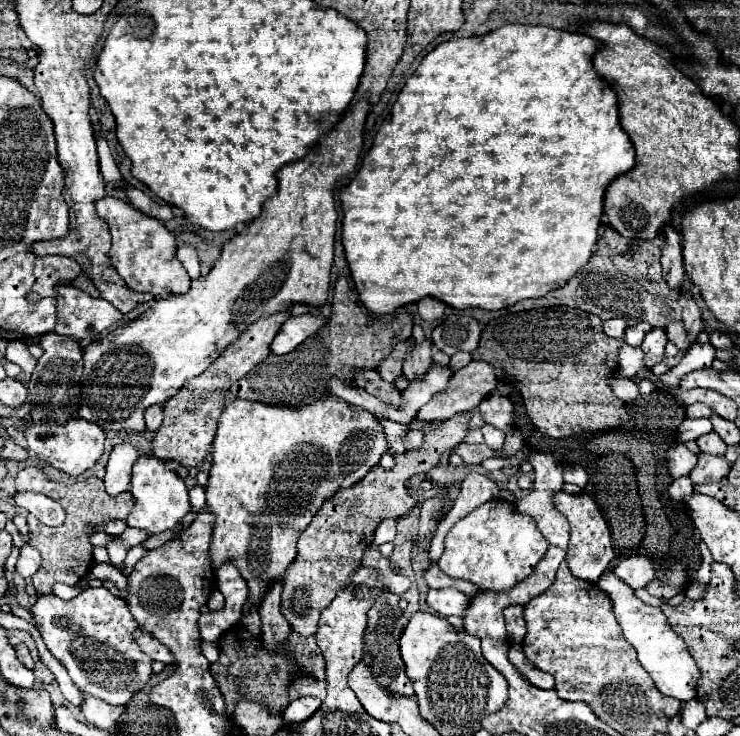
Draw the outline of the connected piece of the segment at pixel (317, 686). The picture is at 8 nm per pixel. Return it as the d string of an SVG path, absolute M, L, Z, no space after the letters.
M299 678L299 682L291 682L291 690L289 690L289 700L297 700L301 696L317 696L323 698L325 696L325 682L323 680L315 680L315 678Z

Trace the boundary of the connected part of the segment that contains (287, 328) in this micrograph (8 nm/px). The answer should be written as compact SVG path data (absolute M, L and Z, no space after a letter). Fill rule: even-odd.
M301 314L301 316L289 316L289 320L281 326L279 334L275 336L271 350L273 354L289 354L293 352L301 342L305 342L309 336L317 334L319 328L323 328L325 318L313 316L313 314Z

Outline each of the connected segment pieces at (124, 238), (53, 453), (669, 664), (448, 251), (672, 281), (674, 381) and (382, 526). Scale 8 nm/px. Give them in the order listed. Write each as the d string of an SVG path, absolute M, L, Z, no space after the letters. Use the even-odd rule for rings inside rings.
M105 196L95 202L99 216L109 224L113 244L109 250L109 260L125 280L125 284L135 292L151 292L153 296L169 296L169 294L185 294L189 290L189 274L183 264L175 258L177 242L175 236L155 218L139 212L131 204Z
M69 418L65 424L47 424L47 422L25 422L23 436L27 440L27 448L45 464L69 474L79 476L93 468L101 454L103 454L103 442L105 434L95 422L87 422L83 418Z
M613 572L603 574L597 580L597 586L611 598L613 612L623 628L623 636L627 638L627 642L631 642L635 646L635 650L639 654L639 662L651 674L655 686L665 696L671 696L671 698L677 698L683 702L695 698L695 686L699 680L699 666L695 666L695 660L687 652L683 638L679 638L671 630L671 626L667 624L665 614L657 606L649 606L649 604L641 602L639 598L635 598L633 590L627 588L627 584L623 584Z
M507 24L507 26L501 26L489 34L483 34L483 36L471 36L471 38L453 38L449 42L443 42L439 44L435 50L431 50L419 64L419 68L415 70L415 74L407 80L407 84L403 86L403 90L399 92L399 98L397 102L393 104L391 108L391 118L383 122L383 126L379 128L375 140L373 140L373 146L371 150L365 154L363 162L361 162L361 168L357 172L357 176L341 188L339 192L339 198L341 198L341 208L343 208L343 248L345 248L345 258L347 258L347 264L349 264L349 270L351 270L351 276L353 276L353 282L355 282L355 290L359 294L359 300L363 302L363 306L373 312L373 314L379 314L379 316L387 316L387 314L393 314L397 308L405 306L405 304L411 304L411 302L419 302L421 298L427 298L427 296L433 296L441 302L445 302L447 306L451 308L457 308L457 310L465 310L465 308L483 308L483 310L501 310L501 308L507 308L507 306L513 306L517 304L519 300L525 300L525 298L539 298L555 288L563 288L567 284L567 278L571 278L593 254L593 246L597 242L597 230L599 230L599 224L601 224L601 214L603 214L603 194L605 194L605 188L607 184L615 178L615 174L625 174L627 170L631 170L635 166L635 148L629 140L629 136L623 132L621 124L619 124L619 106L617 106L617 94L613 92L613 88L601 80L597 76L597 72L593 70L593 64L591 64L591 58L597 50L599 42L589 38L589 36L579 36L579 34L573 34L573 32L567 32L567 30L555 30L555 28L547 28L547 26L521 26L521 24Z
M663 226L663 236L665 236L665 246L661 250L661 266L663 266L663 276L667 284L679 292L683 286L683 258L681 258L681 234L671 226Z
M695 342L695 344L685 352L683 360L681 360L669 374L663 374L661 378L663 378L669 386L678 386L684 375L693 372L693 370L699 370L699 368L709 368L713 360L715 360L715 348L713 348L709 342L707 342L707 344Z
M387 518L387 520L381 520L377 530L375 530L375 538L373 538L373 546L381 546L385 542L393 542L395 538L395 520L393 518Z

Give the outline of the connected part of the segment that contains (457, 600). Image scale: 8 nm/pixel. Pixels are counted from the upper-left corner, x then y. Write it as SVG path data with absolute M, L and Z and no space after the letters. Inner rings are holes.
M447 588L447 590L429 590L427 594L427 604L441 616L463 616L469 604L469 598L455 590L455 588Z

